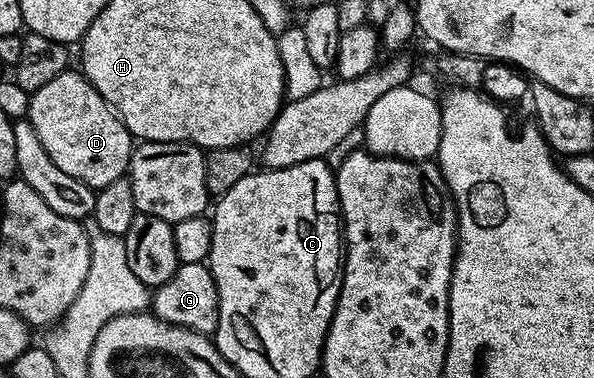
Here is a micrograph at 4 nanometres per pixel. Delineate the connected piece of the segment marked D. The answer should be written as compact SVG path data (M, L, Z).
M74 69L62 71L57 77L53 77L53 81L49 81L49 85L41 85L41 89L37 89L31 95L29 122L37 133L39 144L43 146L45 153L49 153L57 169L65 169L69 177L77 177L77 181L98 189L128 174L133 136L127 132L125 125L112 111L110 105L99 96L97 89L93 89L87 76L78 70L75 71Z

